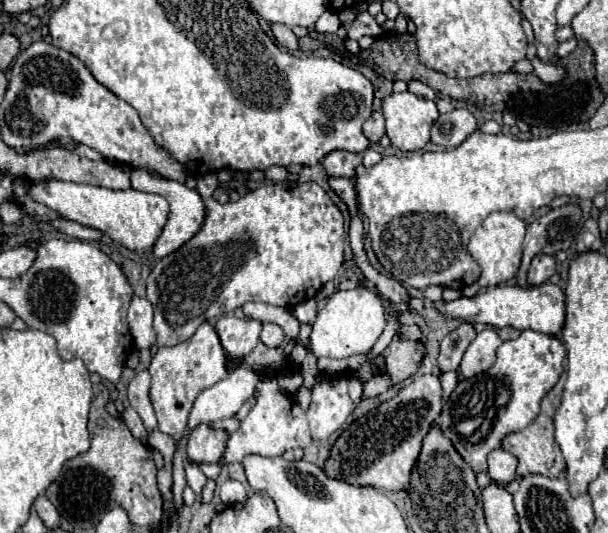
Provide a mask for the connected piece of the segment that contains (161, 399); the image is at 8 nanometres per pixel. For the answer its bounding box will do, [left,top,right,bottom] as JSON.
[149,322,227,440]

